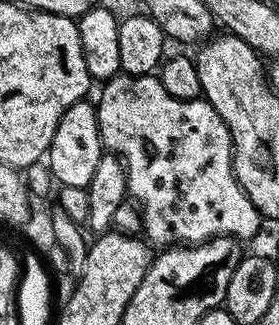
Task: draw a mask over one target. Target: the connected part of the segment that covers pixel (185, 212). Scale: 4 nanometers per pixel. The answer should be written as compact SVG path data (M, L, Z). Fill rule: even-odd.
M120 73L104 83L100 90L101 99L96 99L95 105L102 147L117 155L123 163L129 185L128 197L141 205L144 237L154 247L196 244L212 238L246 240L256 236L263 219L255 204L251 204L247 192L243 192L233 171L231 132L227 124L223 124L219 112L215 112L204 97L176 99L167 92L160 77L153 74L131 76Z

